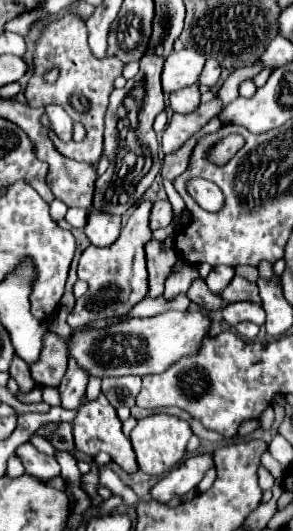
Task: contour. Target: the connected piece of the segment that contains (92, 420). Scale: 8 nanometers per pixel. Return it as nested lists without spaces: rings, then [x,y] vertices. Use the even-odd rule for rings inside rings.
[[[98,395],[96,401],[84,403],[78,409],[72,425],[74,425],[74,443],[82,453],[94,457],[98,451],[106,451],[112,457],[112,461],[116,465],[120,465],[126,473],[136,473],[140,469],[138,461],[136,461],[136,453],[130,445],[130,439],[122,433],[122,423],[116,415],[116,409],[110,407],[110,401],[104,395]]]

